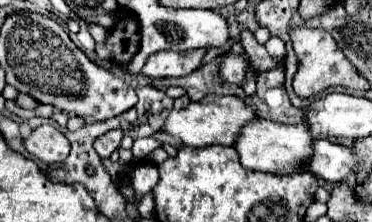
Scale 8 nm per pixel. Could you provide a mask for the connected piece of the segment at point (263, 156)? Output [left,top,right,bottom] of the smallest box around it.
[233,119,313,173]

